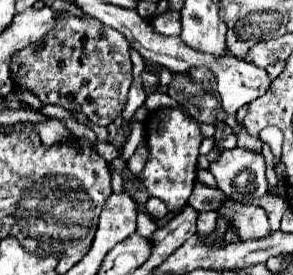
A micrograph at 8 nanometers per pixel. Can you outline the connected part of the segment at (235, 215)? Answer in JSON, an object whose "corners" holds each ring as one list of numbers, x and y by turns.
{"corners":[[228,200,226,206,218,210,218,214,230,218,230,224,238,230,242,240,250,240,250,238,258,240,270,236,268,216,258,206,240,206]]}

